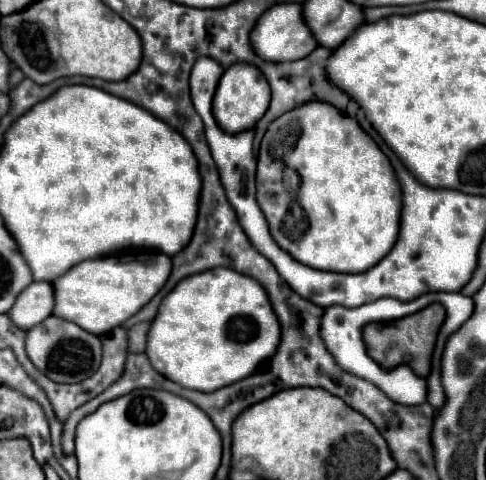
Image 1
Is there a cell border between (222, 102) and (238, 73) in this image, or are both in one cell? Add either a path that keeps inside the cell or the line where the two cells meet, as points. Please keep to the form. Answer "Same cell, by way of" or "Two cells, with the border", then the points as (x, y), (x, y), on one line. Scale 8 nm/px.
Same cell, by way of (225, 88)

